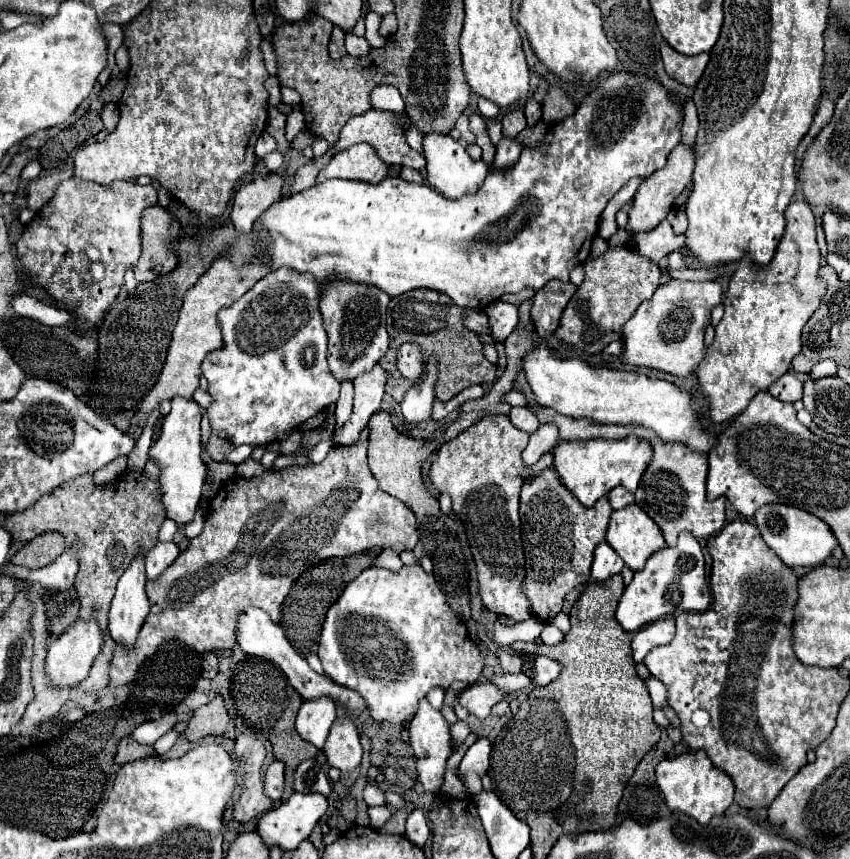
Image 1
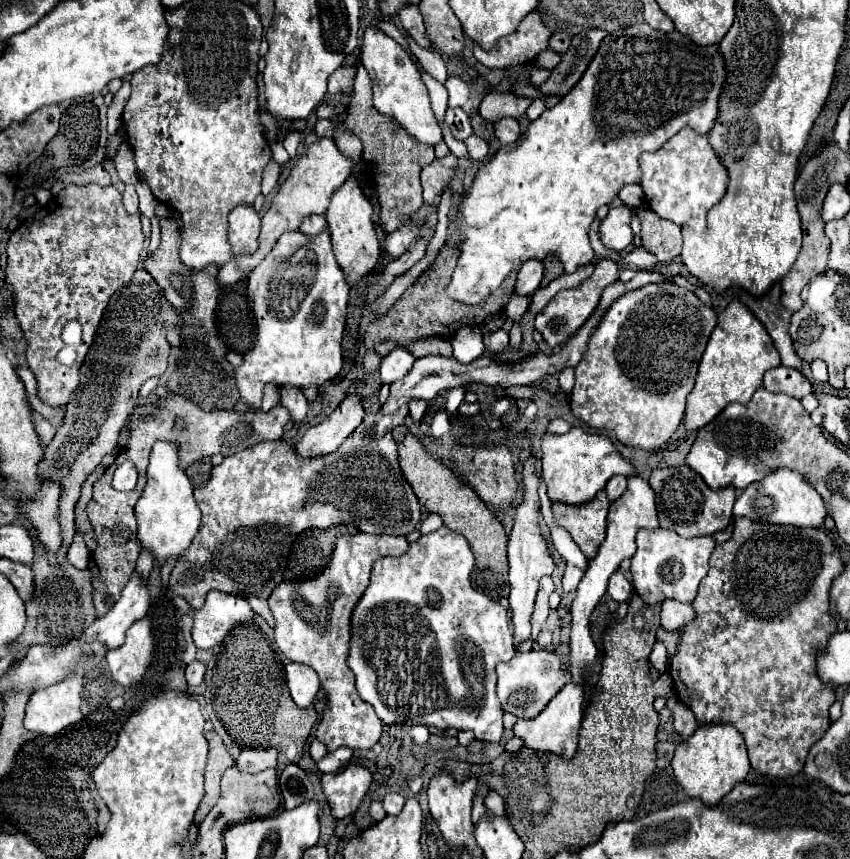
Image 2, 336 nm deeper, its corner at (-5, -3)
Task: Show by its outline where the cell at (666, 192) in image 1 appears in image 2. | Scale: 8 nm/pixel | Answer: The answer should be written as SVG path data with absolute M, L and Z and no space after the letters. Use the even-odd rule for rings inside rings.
M612 206L608 216L600 224L600 240L604 242L604 246L614 248L618 252L622 252L626 246L630 246L634 240L630 220L632 220L630 208Z

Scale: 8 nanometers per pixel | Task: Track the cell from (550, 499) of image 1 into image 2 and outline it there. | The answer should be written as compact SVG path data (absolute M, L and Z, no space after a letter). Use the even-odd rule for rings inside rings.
M604 490L598 492L594 500L580 506L552 502L552 514L556 524L564 526L564 530L570 532L572 540L580 546L582 554L588 560L596 556L596 550L606 536L608 508L610 508L610 500L606 498Z

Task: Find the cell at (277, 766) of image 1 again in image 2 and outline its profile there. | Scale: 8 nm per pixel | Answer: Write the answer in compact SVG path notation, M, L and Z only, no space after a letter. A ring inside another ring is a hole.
M244 748L240 752L240 756L236 758L236 764L250 772L250 774L258 774L262 770L268 770L268 768L276 768L276 762L278 762L278 750L262 750L262 748Z

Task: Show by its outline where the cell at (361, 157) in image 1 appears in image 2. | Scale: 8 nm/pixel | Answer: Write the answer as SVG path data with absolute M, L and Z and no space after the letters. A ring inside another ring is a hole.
M350 176L330 198L330 206L326 210L326 220L330 228L330 238L332 238L332 248L334 256L340 264L340 268L350 276L352 282L360 280L366 272L374 268L380 256L380 240L376 234L376 224L374 224L374 206L360 188L358 180Z

